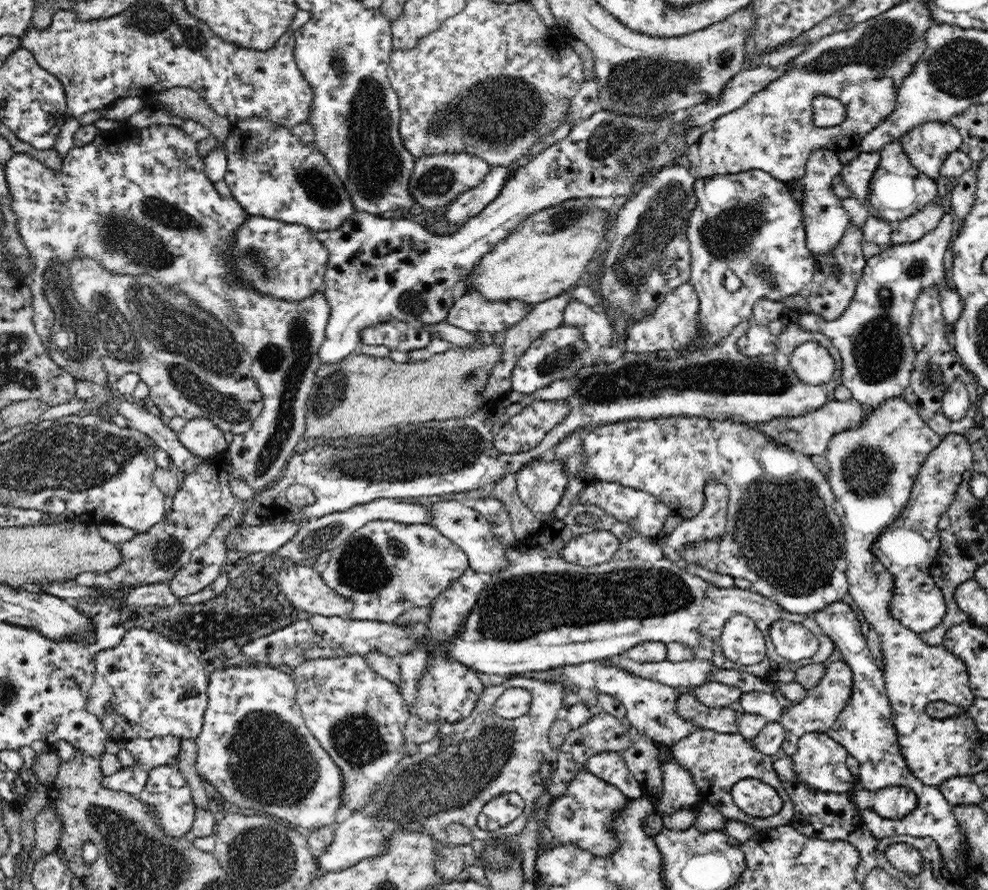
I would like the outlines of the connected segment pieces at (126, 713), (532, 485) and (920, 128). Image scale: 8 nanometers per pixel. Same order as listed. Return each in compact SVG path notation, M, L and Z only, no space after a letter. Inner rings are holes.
M132 628L119 646L95 656L96 670L85 709L101 722L113 744L167 734L194 739L201 733L207 709L208 676L198 657L158 632Z
M533 459L516 472L516 488L522 503L532 512L549 514L563 499L567 476L559 460Z
M925 122L914 126L898 141L910 162L928 177L937 180L944 159L960 148L963 138L951 122Z

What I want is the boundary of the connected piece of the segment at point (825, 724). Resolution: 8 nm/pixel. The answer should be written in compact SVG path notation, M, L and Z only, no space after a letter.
M838 660L827 666L822 680L818 682L818 686L808 692L802 702L788 708L787 712L781 716L779 723L785 730L785 739L781 746L781 752L791 756L796 752L798 740L804 734L812 732L826 733L827 730L830 730L838 715L850 700L852 684L852 669L850 669L846 661Z

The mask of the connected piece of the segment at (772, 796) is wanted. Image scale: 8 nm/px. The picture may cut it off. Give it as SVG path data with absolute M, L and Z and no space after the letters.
M755 779L736 784L731 794L736 806L753 817L768 818L783 810L783 801L777 790Z

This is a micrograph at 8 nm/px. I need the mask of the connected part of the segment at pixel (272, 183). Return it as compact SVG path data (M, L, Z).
M252 116L232 123L231 133L220 143L228 161L223 179L230 187L231 196L249 215L302 225L317 232L337 229L355 212L348 191L325 156L315 149L313 143L302 142L294 136L290 128L273 124L261 116Z

